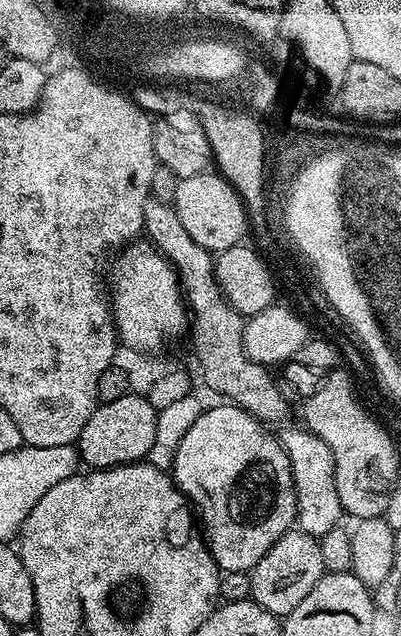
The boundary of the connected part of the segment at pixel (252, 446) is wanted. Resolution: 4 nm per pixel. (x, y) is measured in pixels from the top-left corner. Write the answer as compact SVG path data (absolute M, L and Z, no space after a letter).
M220 403L224 405L216 405L213 409L208 409L205 413L200 413L188 425L188 430L180 437L180 442L176 445L176 454L172 457L172 469L170 468L170 476L180 489L180 492L188 498L193 510L198 514L198 521L204 524L202 528L203 536L208 542L208 549L212 553L212 558L216 560L216 565L221 571L229 573L230 571L249 572L258 563L258 559L262 559L262 555L266 555L266 551L270 551L270 547L274 547L274 543L278 543L278 539L282 539L282 535L288 529L293 528L296 520L296 492L294 491L294 479L290 471L290 459L286 455L286 451L280 446L279 436L275 432L271 433L269 426L265 422L256 420L251 417L244 409L238 408L231 403Z

